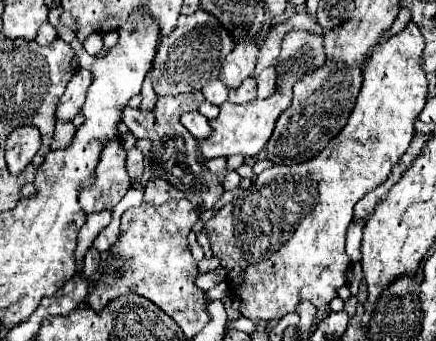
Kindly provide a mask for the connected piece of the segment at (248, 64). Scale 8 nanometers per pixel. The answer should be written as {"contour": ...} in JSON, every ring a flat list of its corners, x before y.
{"contour":[[249,35,245,39,241,39,235,49,225,57,223,65,221,65,221,73,219,79,225,83,227,89,237,89,247,77,253,75,255,69,255,57,257,57,257,43,255,39]]}

